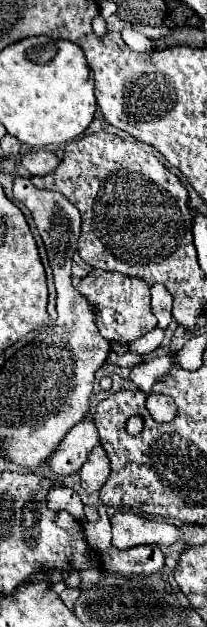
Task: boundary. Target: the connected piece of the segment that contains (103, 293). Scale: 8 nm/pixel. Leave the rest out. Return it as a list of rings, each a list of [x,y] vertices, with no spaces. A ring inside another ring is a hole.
[[[93,269],[77,285],[77,291],[93,307],[97,329],[101,337],[105,337],[107,341],[129,345],[157,327],[157,319],[151,313],[151,305],[149,305],[149,283],[145,283],[145,279],[133,279],[131,275],[121,275],[119,271]]]

